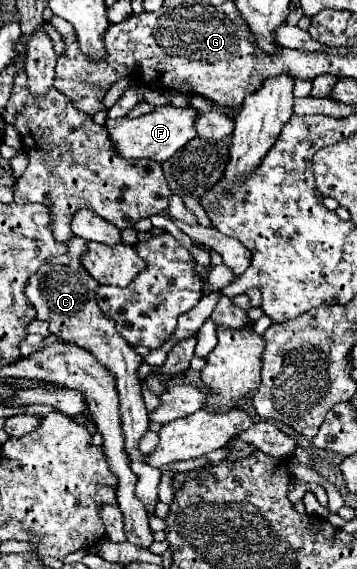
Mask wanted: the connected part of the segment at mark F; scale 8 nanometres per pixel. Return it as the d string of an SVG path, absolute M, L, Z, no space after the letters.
M158 106L154 112L144 114L140 118L116 118L106 120L108 138L112 148L122 158L148 158L154 162L166 162L176 150L180 150L188 140L196 136L192 130L192 122L196 118L194 108L172 108L172 106Z

